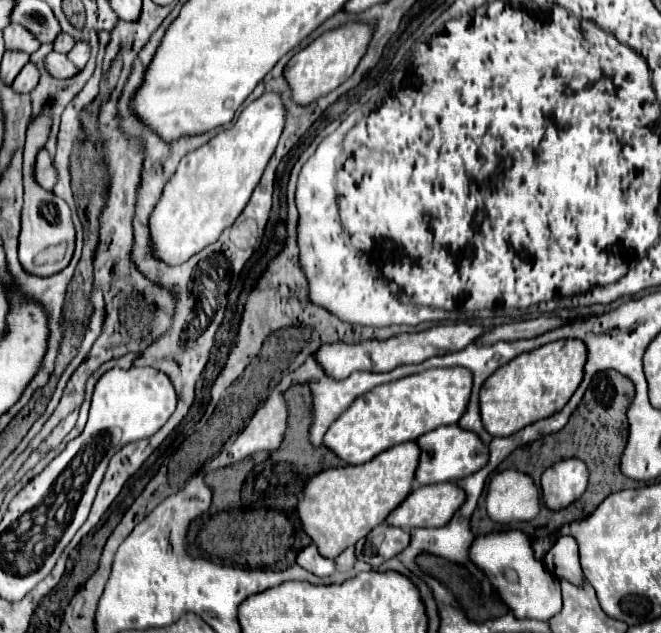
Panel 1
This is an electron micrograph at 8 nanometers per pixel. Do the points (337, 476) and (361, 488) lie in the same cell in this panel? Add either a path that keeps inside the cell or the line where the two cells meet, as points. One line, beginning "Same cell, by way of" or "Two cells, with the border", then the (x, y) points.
Same cell, by way of (348, 487)

